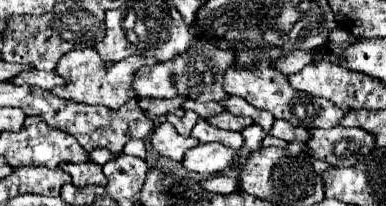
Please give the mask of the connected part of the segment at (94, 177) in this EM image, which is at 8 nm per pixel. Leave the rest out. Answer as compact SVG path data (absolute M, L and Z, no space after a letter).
M83 162L83 164L61 164L61 170L69 172L73 176L73 184L75 186L87 186L87 184L97 184L97 186L105 186L107 178L101 170L99 164L93 162Z

